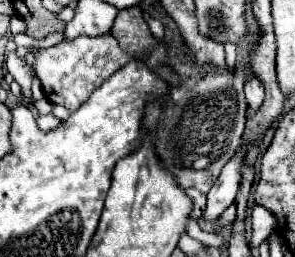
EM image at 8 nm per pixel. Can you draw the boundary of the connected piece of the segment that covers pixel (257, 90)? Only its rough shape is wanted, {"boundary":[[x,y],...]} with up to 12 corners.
{"boundary":[[249,78],[245,84],[251,112],[261,108],[265,96],[263,82]]}

